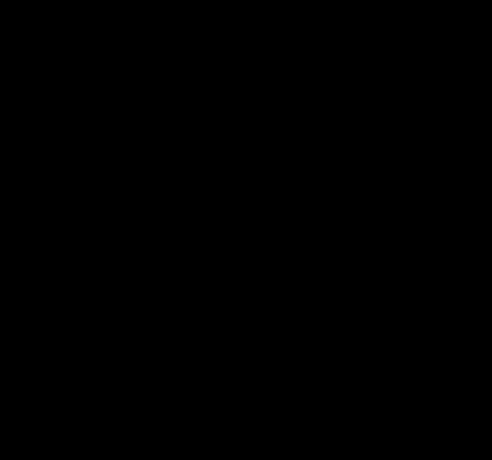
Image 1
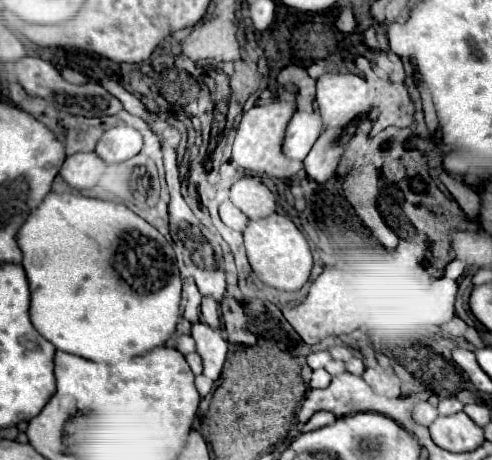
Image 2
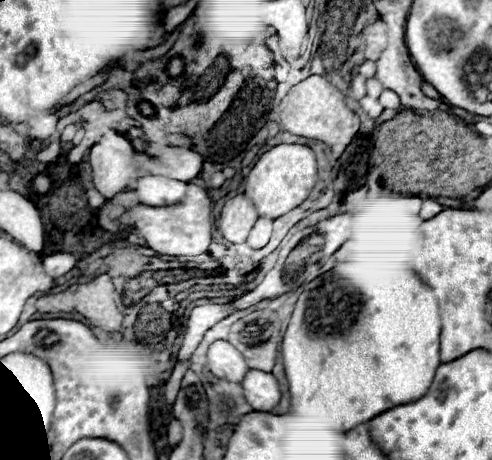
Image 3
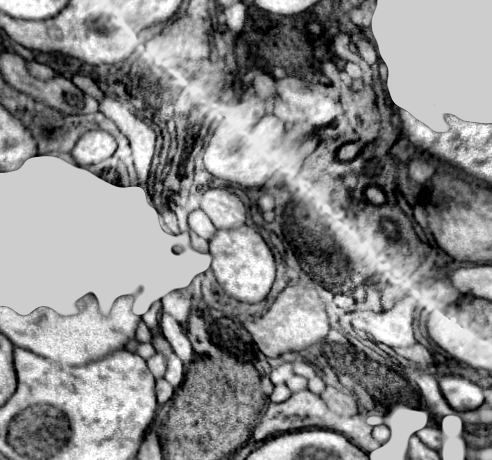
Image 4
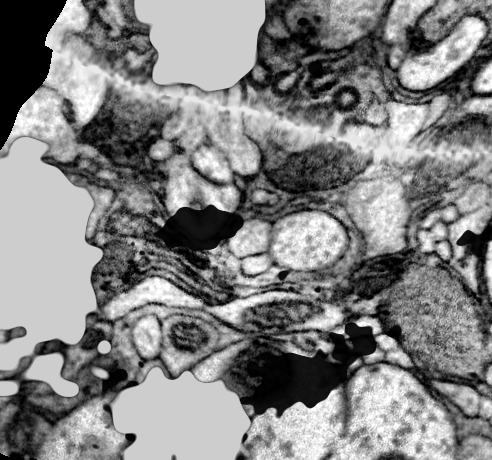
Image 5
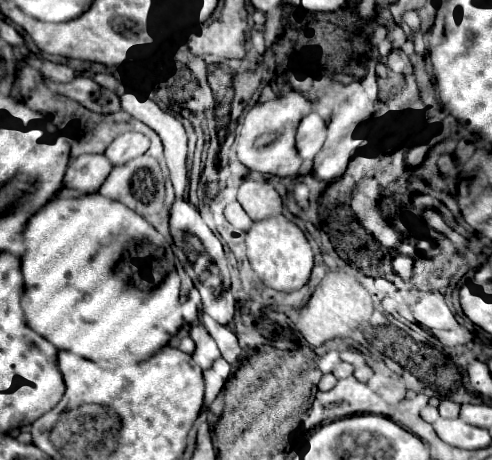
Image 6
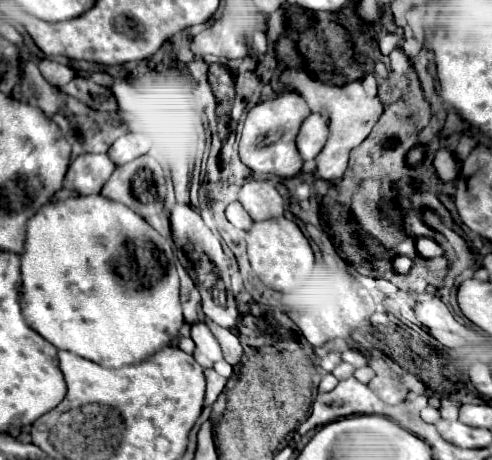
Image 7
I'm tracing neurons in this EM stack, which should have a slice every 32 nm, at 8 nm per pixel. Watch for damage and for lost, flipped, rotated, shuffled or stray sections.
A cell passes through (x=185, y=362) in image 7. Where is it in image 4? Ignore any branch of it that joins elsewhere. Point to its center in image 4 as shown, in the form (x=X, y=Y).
(x=110, y=404)

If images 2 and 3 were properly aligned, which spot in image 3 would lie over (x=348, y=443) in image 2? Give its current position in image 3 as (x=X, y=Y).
(x=442, y=56)

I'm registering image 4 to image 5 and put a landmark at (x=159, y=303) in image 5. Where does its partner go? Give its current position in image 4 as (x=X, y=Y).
(x=132, y=147)

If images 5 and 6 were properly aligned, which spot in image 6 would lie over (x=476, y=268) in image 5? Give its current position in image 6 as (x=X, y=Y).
(x=323, y=418)

